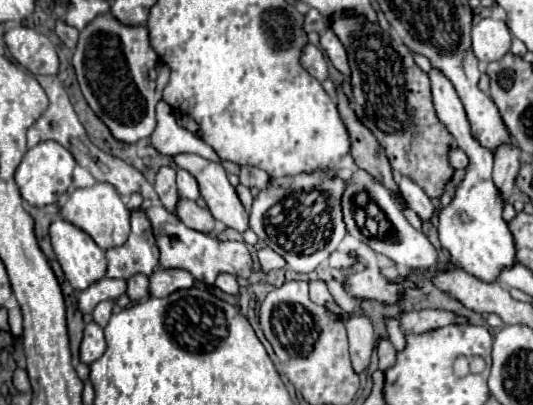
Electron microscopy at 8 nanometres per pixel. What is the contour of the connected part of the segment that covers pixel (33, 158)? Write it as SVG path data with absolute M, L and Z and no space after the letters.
M42 141L28 149L22 163L16 169L16 183L20 189L20 195L34 207L44 207L56 203L62 195L66 195L72 187L72 171L76 167L76 161L72 159L72 153L60 143Z

